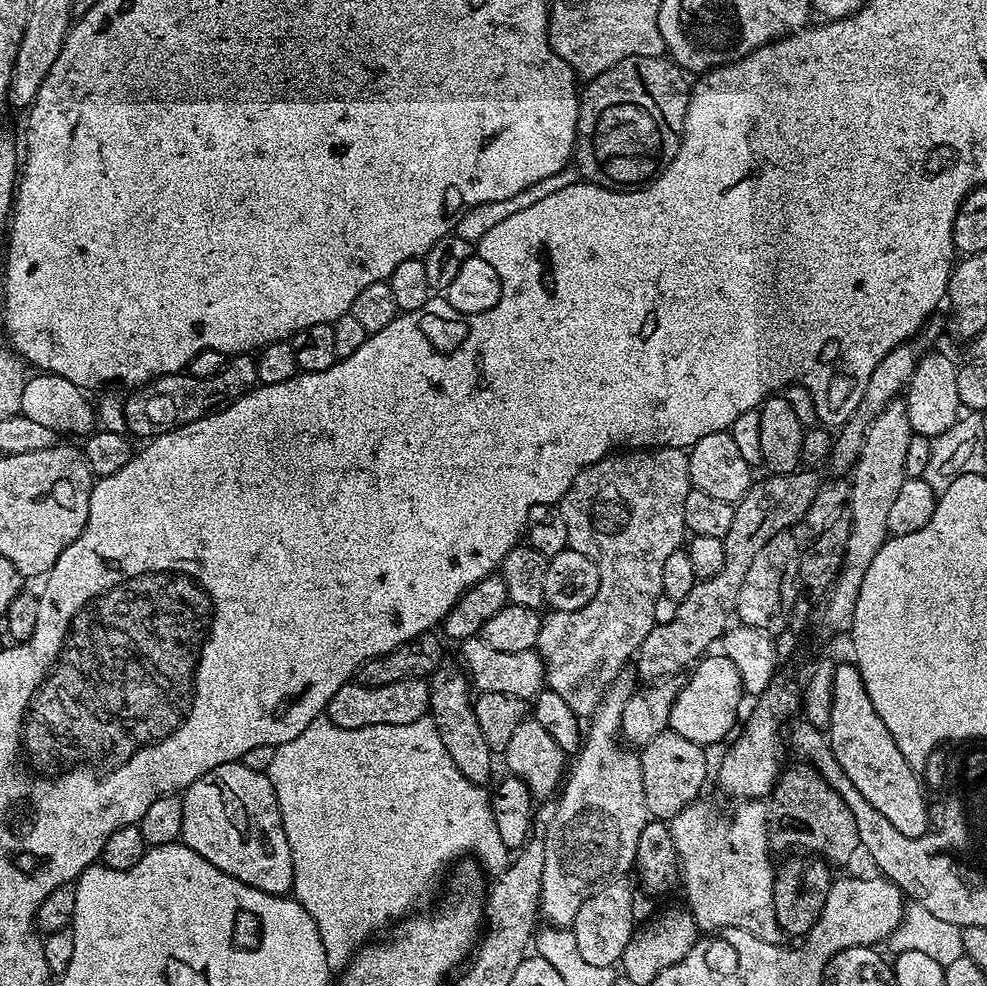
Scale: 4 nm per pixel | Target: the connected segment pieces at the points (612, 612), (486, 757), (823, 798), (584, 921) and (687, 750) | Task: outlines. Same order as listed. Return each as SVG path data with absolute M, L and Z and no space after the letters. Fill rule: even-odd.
M683 448L620 450L582 470L560 499L558 514L566 522L568 547L594 562L600 579L598 594L571 610L549 611L549 616L541 619L535 651L544 663L547 691L558 694L578 717L591 717L608 687L625 669L624 663L635 657L646 634L656 625L654 602L662 594L662 566L670 554L681 551L686 540L686 494L693 489L689 476L688 452Z
M441 666L437 668L430 677L430 706L428 710L436 724L438 734L442 734L442 746L446 746L446 754L450 754L450 758L454 758L454 766L458 766L458 770L462 770L462 774L466 774L466 778L470 778L470 782L484 786L487 785L487 780L492 776L494 753L486 742L486 738L482 735L482 728L478 726L474 689L467 675L459 667L456 667L457 669L448 667Z
M796 762L793 768L785 767L780 773L780 779L776 781L775 786L772 788L770 795L767 797L766 803L768 805L768 841L772 847L773 853L780 854L780 852L788 852L784 854L811 854L829 865L835 866L835 864L848 864L852 860L852 855L858 852L860 848L860 839L858 838L858 826L854 822L854 814L850 812L850 806L842 800L839 794L831 788L829 784L824 780L824 776L817 768L812 767L808 762Z
M617 878L599 888L590 898L586 898L572 923L570 930L578 942L578 951L581 952L582 958L586 958L586 962L590 962L590 966L611 968L619 965L623 951L637 927L636 908L632 905L632 888L623 884L624 882L623 879Z
M671 730L650 738L650 742L639 749L642 766L642 790L646 790L646 806L649 817L670 821L674 814L686 810L701 795L704 783L710 780L708 760L704 757L705 749L699 744L682 738L682 734Z

